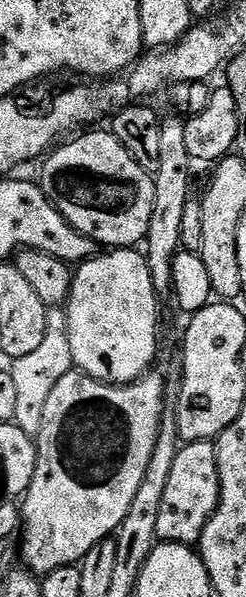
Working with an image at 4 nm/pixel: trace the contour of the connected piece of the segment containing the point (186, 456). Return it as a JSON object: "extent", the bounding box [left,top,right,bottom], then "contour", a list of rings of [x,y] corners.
{"extent":[156,440,220,545],"contour":[[[210,440],[185,443],[178,458],[174,458],[170,478],[166,481],[166,490],[162,490],[162,506],[158,509],[156,523],[157,541],[166,544],[199,545],[202,530],[206,530],[206,522],[210,522],[219,505],[220,479],[215,443]]]}

